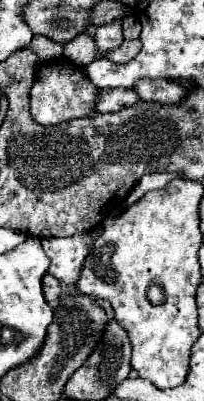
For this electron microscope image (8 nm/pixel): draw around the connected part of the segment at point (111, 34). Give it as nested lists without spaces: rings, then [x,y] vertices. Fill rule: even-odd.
[[[101,25],[101,27],[97,27],[93,39],[95,39],[97,49],[101,53],[107,53],[123,43],[123,29],[121,29],[121,25]]]

